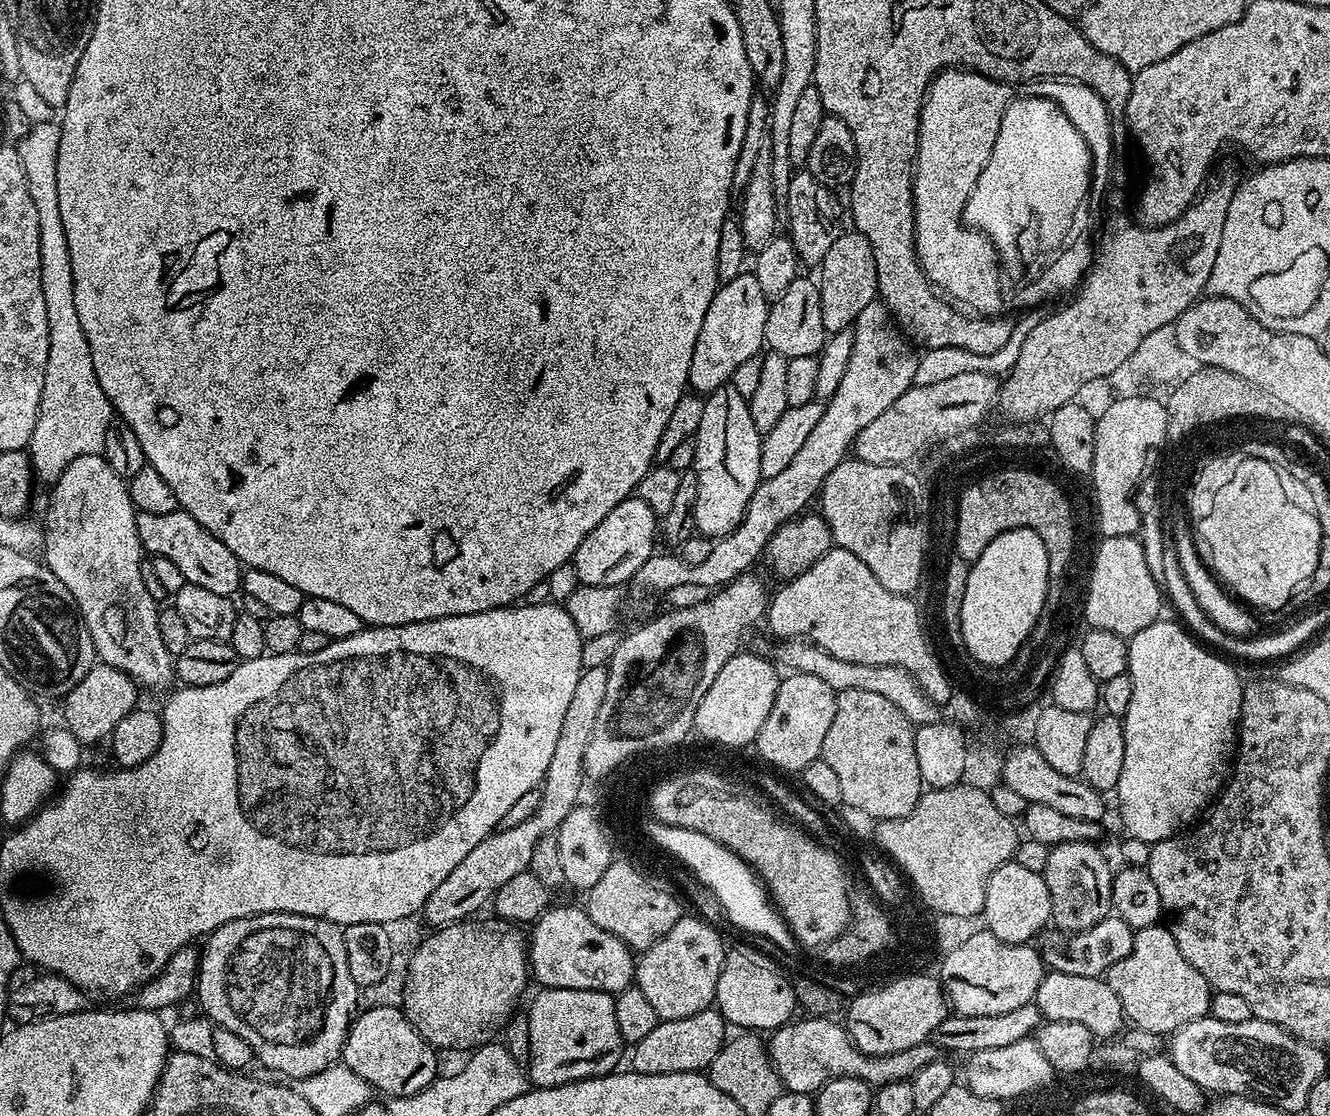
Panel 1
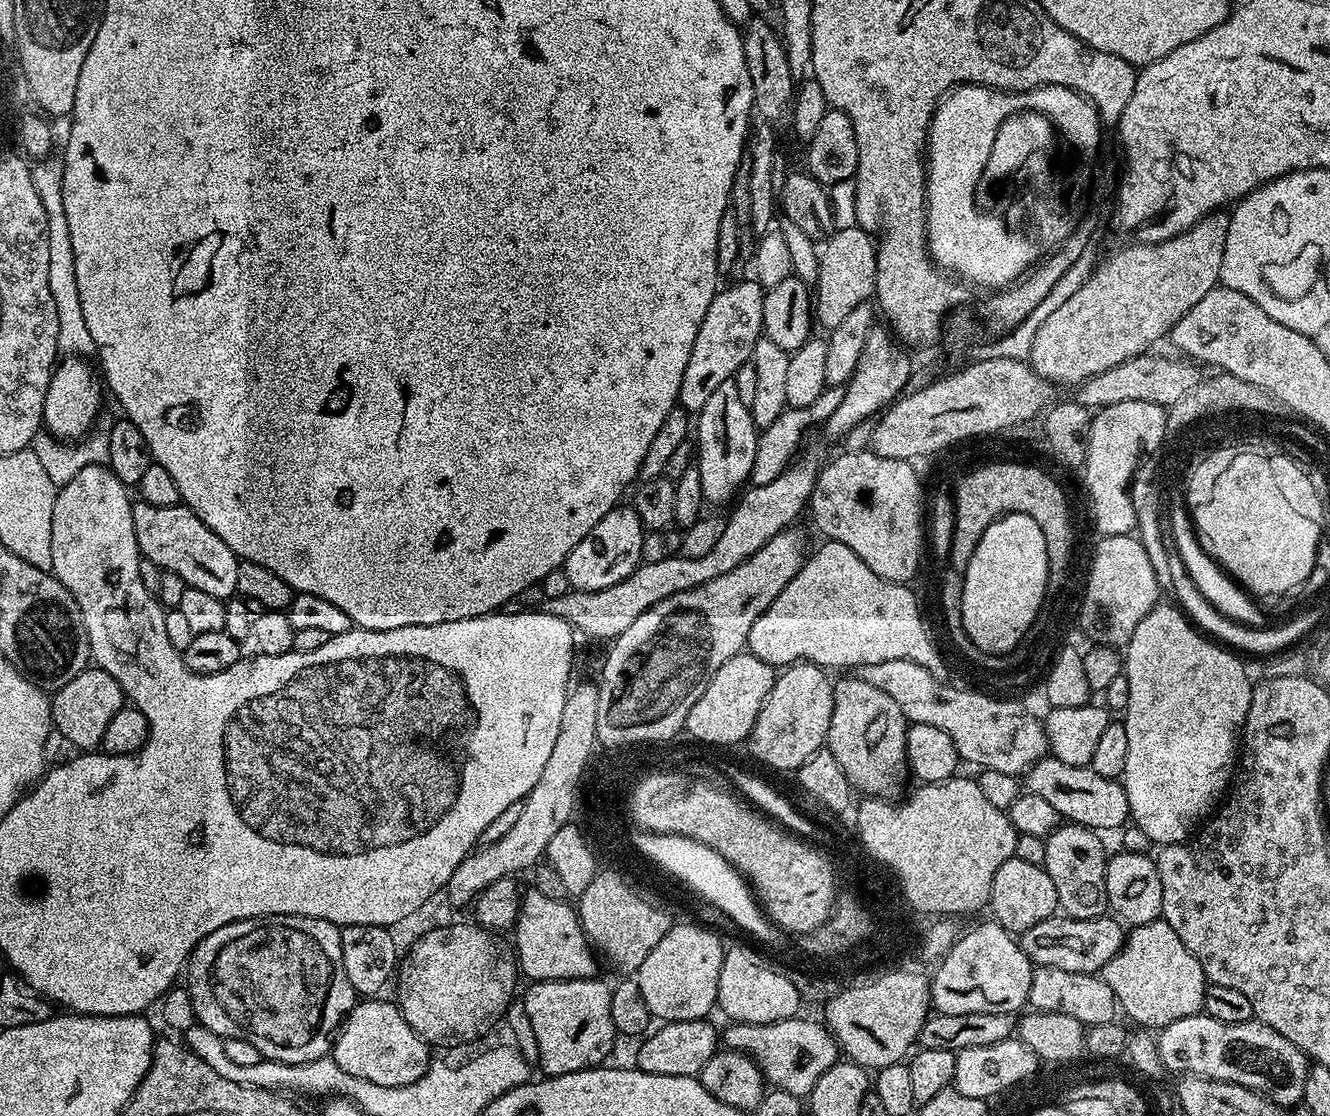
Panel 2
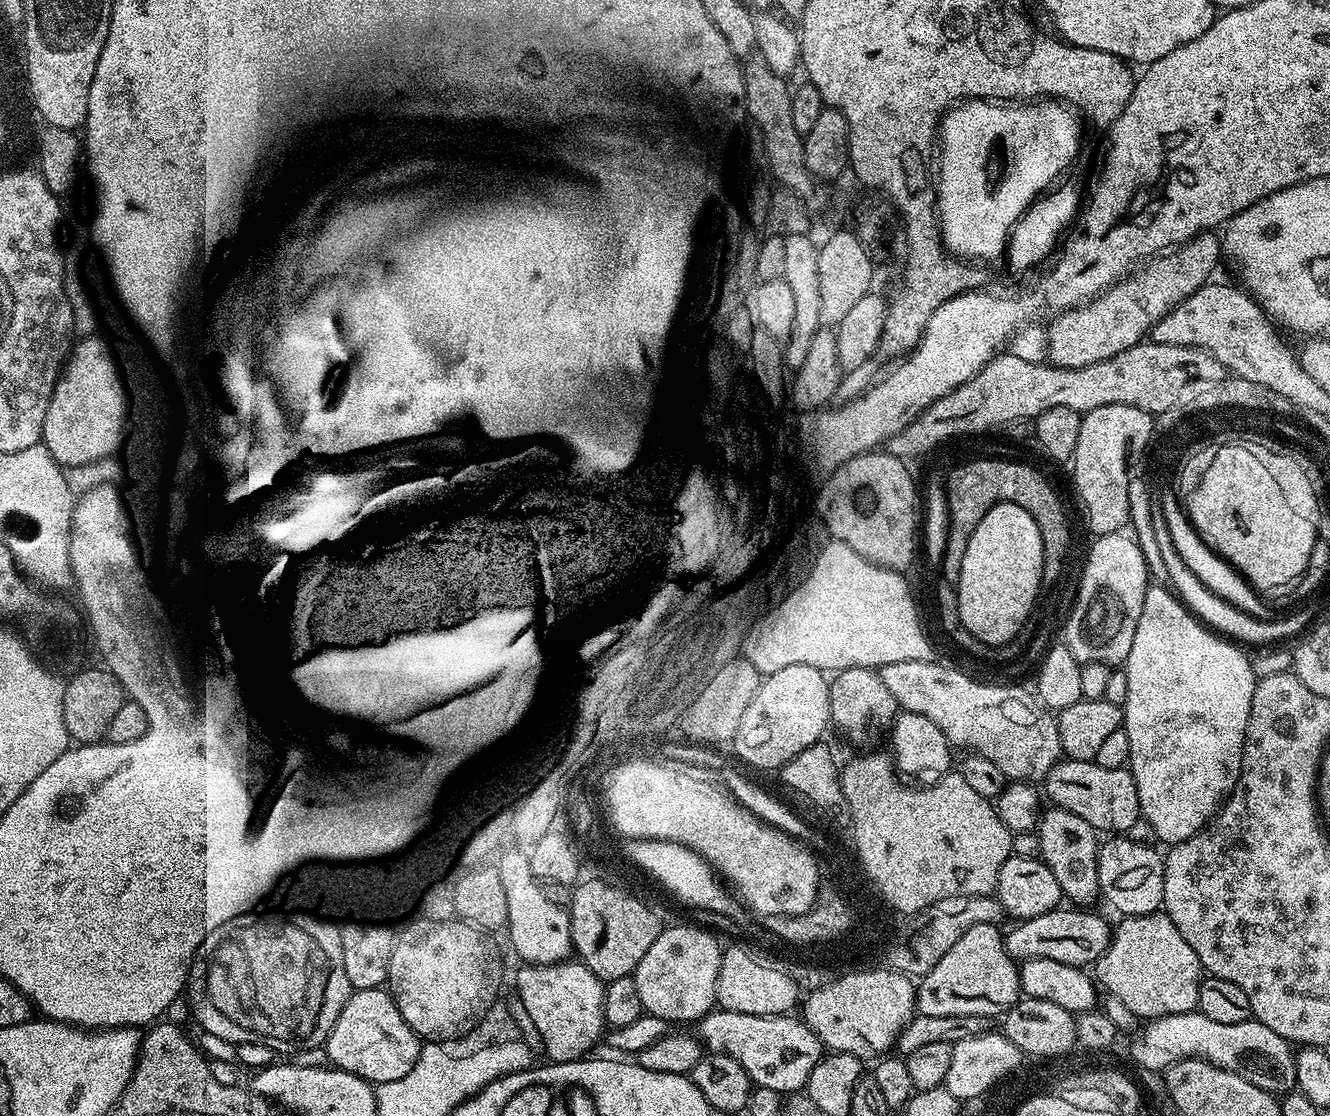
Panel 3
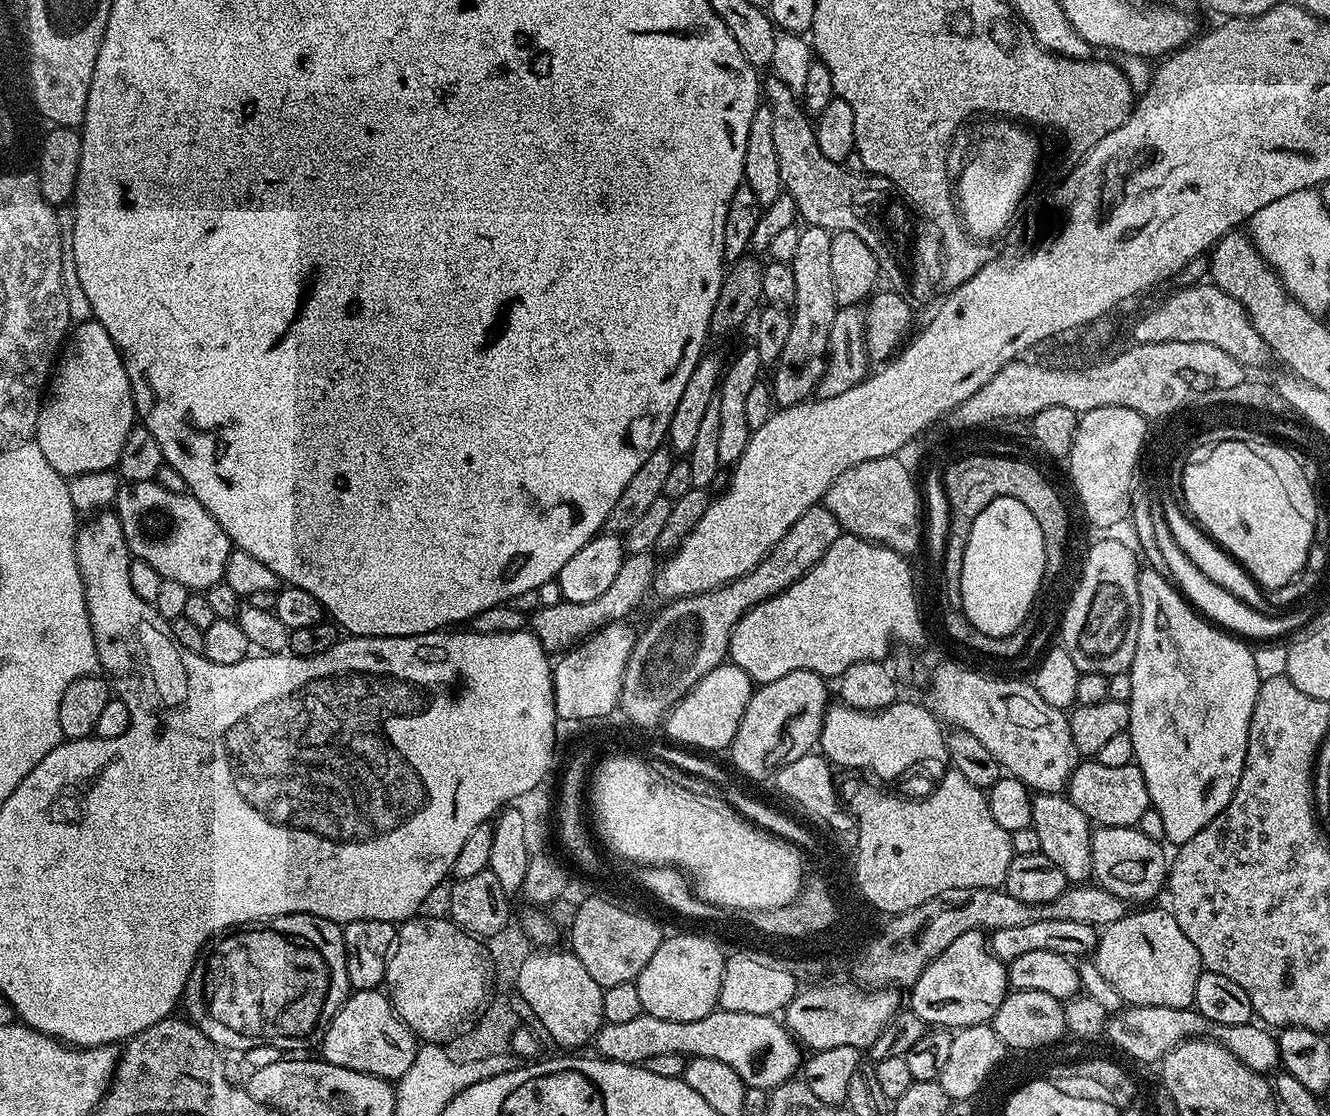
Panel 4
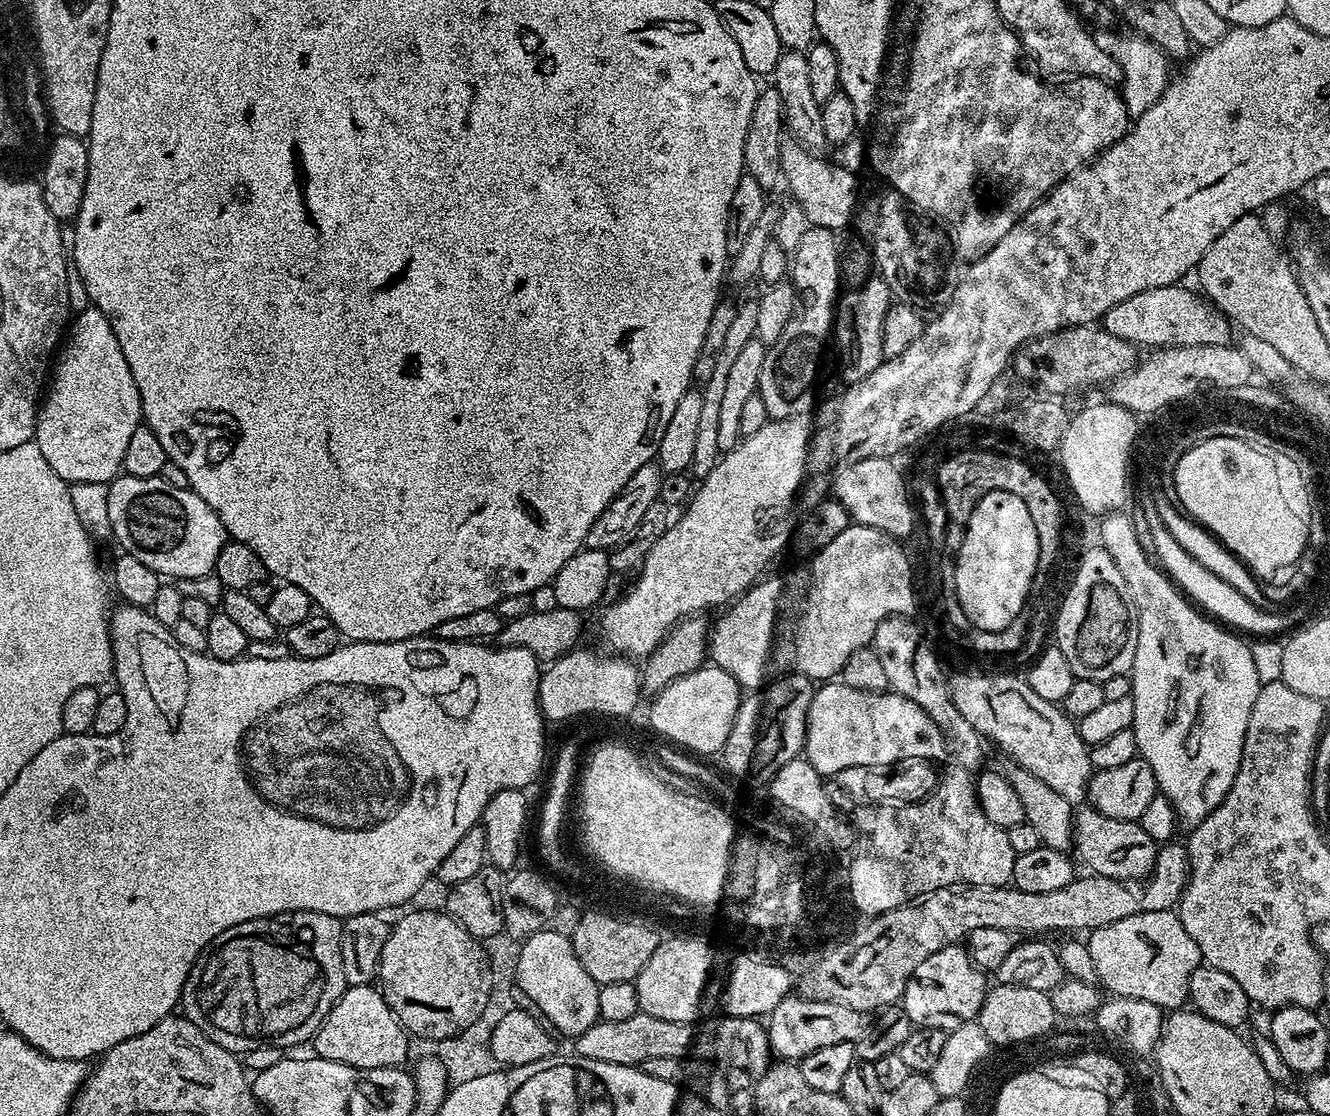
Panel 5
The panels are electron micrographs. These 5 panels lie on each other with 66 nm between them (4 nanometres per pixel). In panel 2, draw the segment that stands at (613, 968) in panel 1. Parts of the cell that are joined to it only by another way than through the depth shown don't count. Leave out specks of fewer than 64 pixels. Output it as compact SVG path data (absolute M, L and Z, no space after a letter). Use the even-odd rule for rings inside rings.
M535 888L523 893L519 918L514 925L514 950L519 969L529 981L586 980L597 975L597 953L580 924L577 909L569 904L548 898Z

